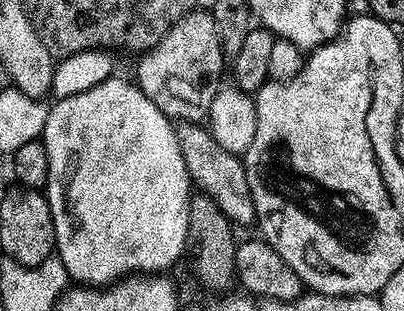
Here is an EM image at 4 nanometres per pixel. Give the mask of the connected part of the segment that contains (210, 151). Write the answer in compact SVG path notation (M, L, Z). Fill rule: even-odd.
M182 122L176 128L180 142L180 154L184 154L184 166L188 170L193 187L203 196L210 196L224 210L224 214L235 225L253 225L256 206L252 202L252 190L248 186L246 166L229 152L223 141L210 133L209 127L198 122Z

